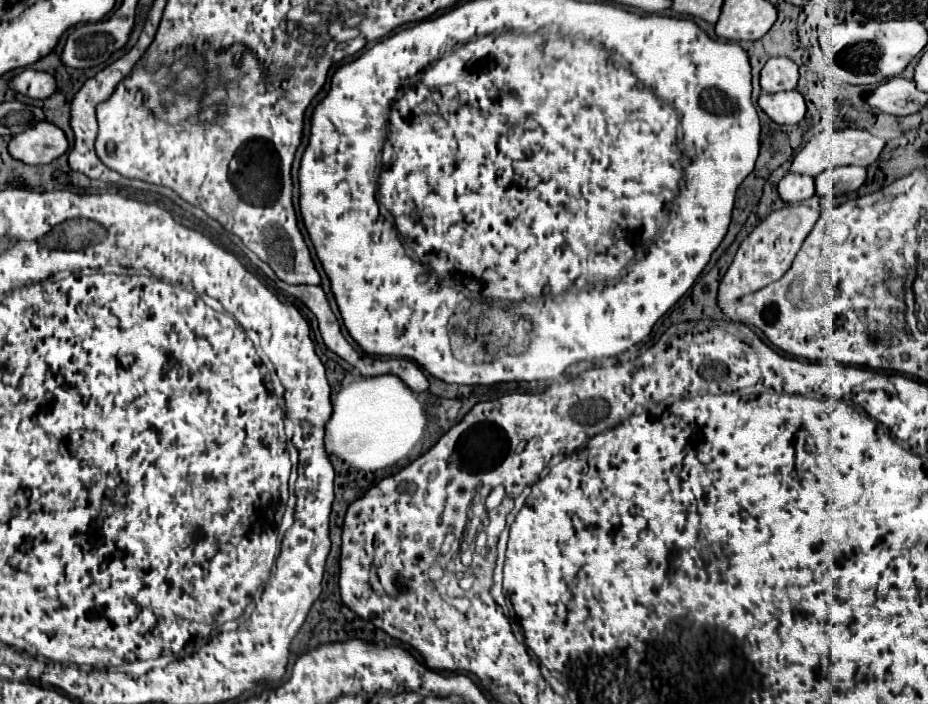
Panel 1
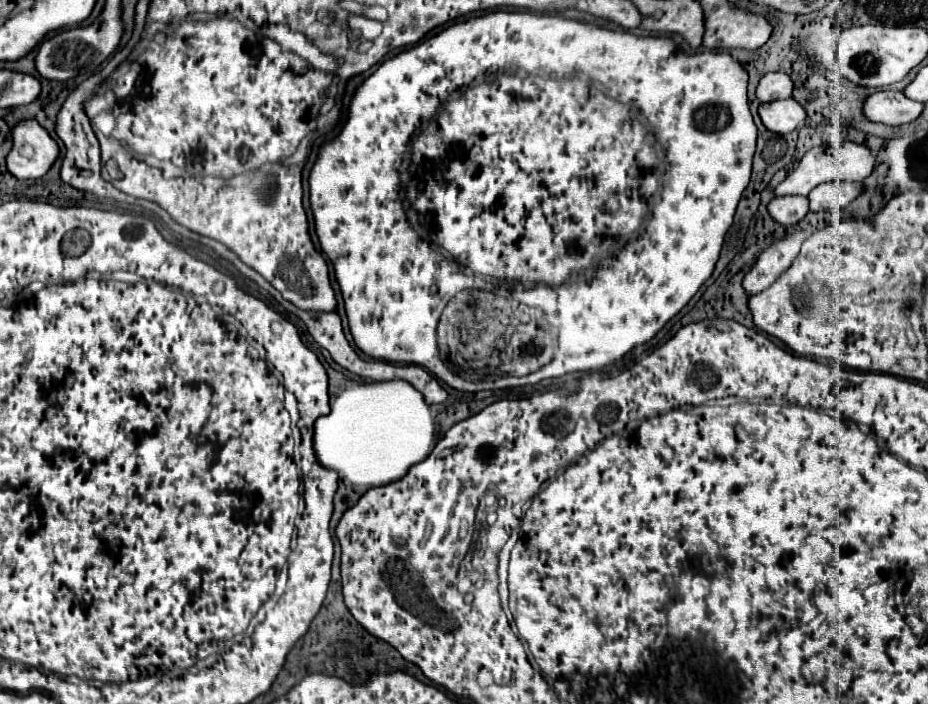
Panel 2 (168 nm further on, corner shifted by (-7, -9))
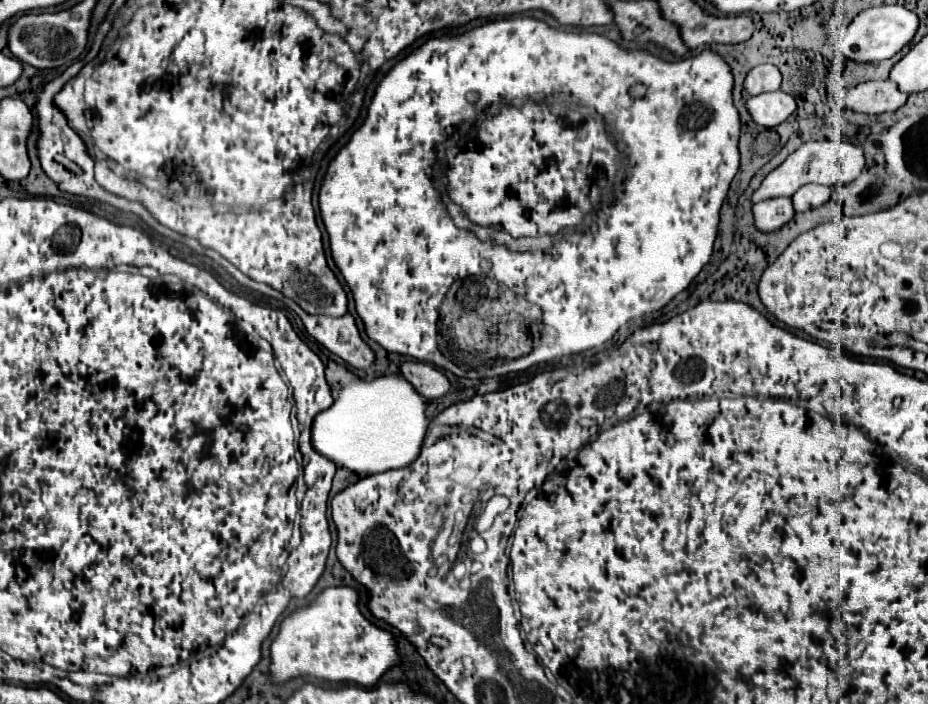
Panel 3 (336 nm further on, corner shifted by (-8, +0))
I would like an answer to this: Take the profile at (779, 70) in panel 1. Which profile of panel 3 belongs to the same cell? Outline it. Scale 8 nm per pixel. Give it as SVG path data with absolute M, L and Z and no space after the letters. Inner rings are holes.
M760 64L748 72L748 76L744 80L744 90L748 92L748 96L758 96L762 92L778 90L780 82L782 82L782 76L776 66Z

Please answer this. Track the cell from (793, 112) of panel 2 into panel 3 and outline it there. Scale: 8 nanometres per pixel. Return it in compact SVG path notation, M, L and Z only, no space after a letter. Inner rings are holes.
M776 90L746 100L746 110L752 116L752 122L764 128L774 128L790 118L796 110L796 102L790 94Z

